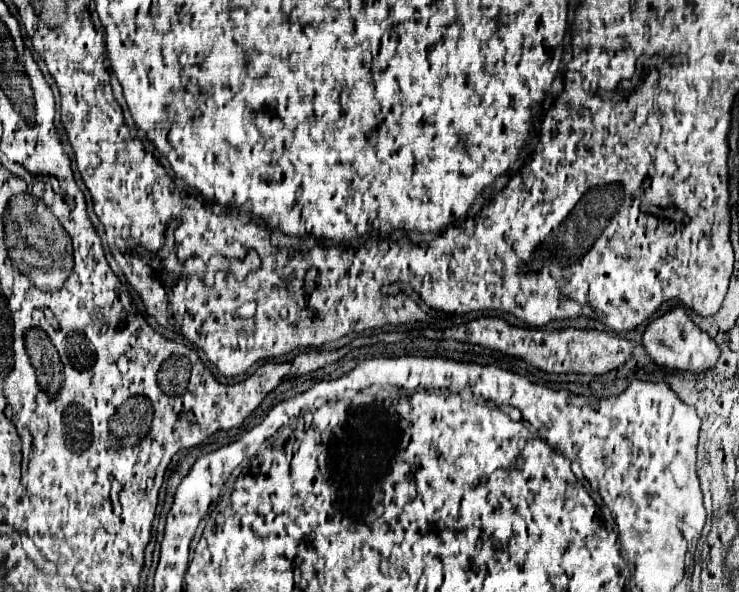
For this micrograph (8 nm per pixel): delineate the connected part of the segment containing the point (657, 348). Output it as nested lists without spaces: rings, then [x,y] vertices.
[[[675,306],[667,310],[661,318],[653,320],[643,332],[641,346],[651,360],[667,360],[663,362],[667,368],[677,368],[685,372],[705,372],[715,366],[721,356],[717,342],[707,332],[703,332],[681,306]]]

